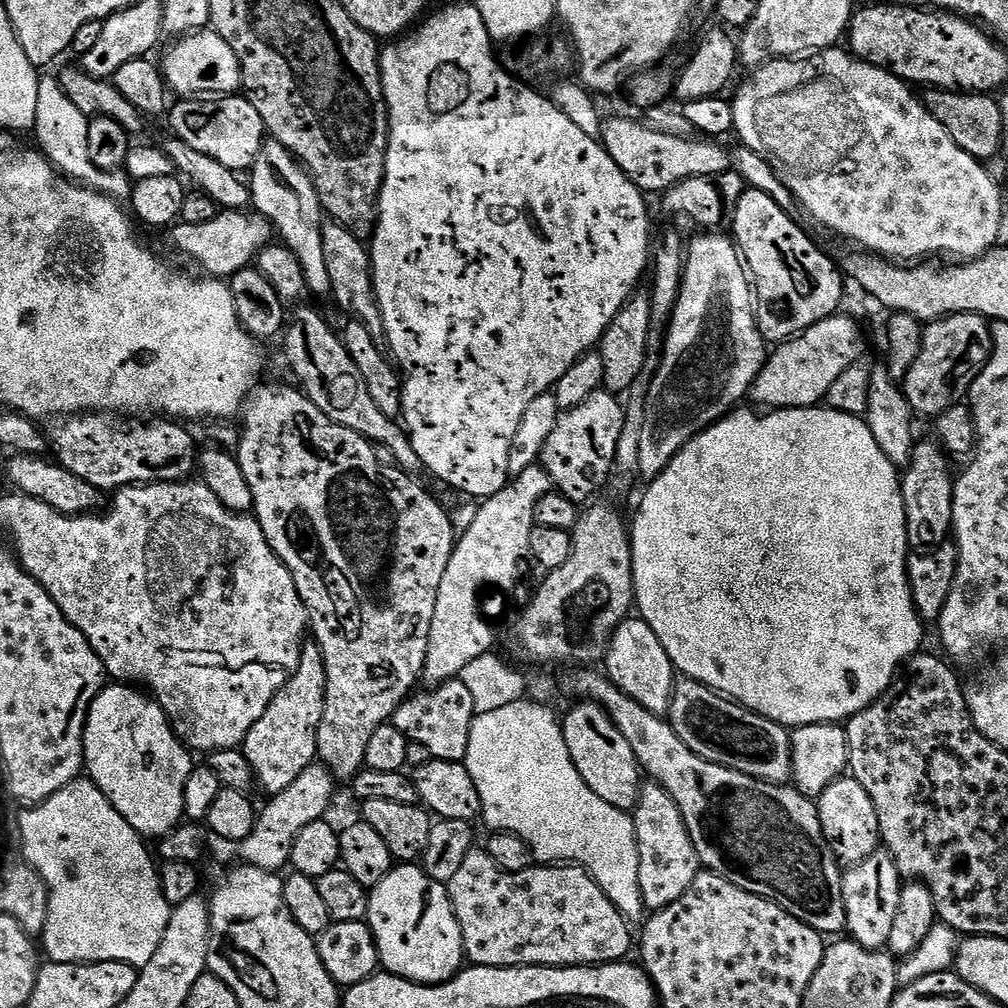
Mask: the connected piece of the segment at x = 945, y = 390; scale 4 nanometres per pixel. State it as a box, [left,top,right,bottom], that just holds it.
[902,312,992,418]

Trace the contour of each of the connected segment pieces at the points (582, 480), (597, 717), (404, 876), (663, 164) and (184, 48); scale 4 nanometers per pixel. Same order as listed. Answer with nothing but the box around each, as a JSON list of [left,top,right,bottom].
[[539,390,623,506],[562,702,642,809],[366,863,465,986],[598,116,730,194],[162,30,241,98]]

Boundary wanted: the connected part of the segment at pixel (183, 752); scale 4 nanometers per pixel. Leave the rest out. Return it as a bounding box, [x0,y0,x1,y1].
[84,682,194,836]

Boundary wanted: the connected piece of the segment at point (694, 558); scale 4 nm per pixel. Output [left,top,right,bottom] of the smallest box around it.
[630,406,925,730]

